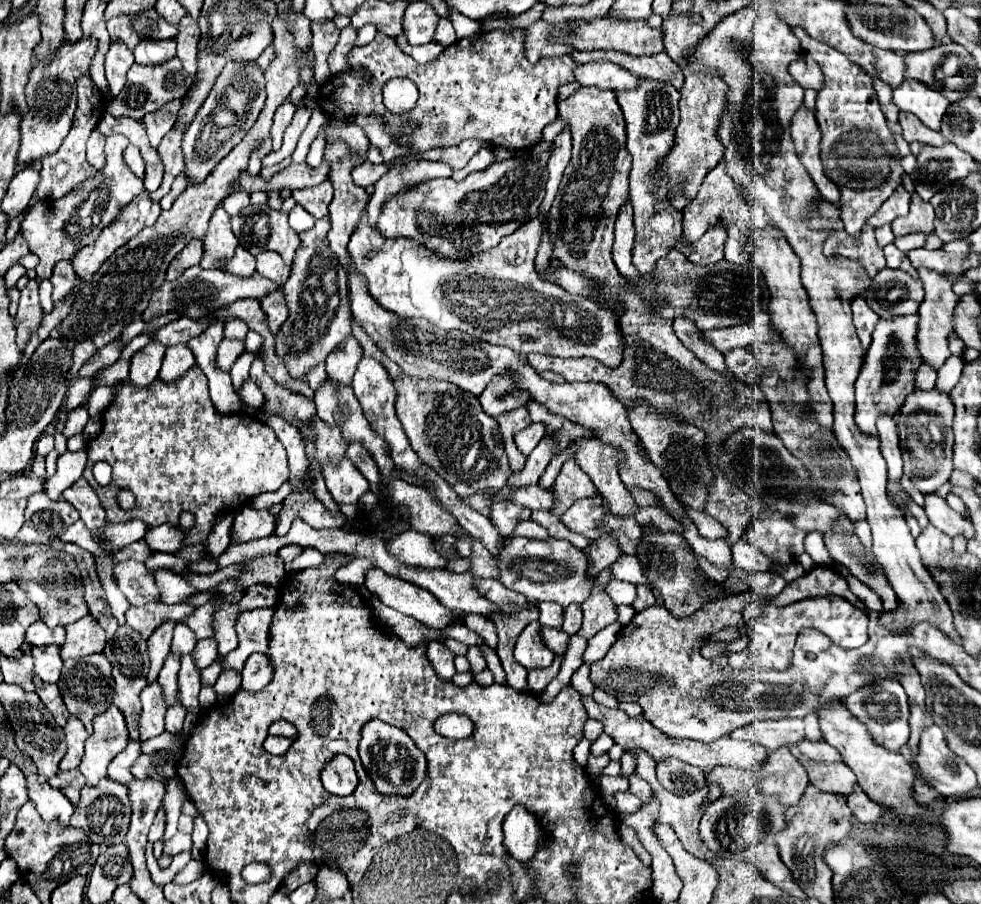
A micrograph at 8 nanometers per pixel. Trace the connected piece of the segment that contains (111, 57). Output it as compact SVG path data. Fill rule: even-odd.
M113 42L109 46L109 52L105 56L105 76L109 82L109 90L112 96L119 95L125 86L125 74L133 64L133 52L119 42Z

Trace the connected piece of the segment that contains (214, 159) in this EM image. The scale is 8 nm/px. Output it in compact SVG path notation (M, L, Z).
M227 62L223 72L217 76L207 100L199 108L195 120L189 124L183 138L185 154L185 172L191 180L201 182L207 174L227 156L251 130L251 124L257 120L265 104L263 72L253 62Z

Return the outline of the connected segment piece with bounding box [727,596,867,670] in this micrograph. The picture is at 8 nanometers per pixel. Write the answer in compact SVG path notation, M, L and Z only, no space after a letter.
M839 596L809 598L781 608L773 604L759 606L757 602L753 602L743 610L743 620L747 624L749 644L743 652L735 652L735 654L729 652L727 656L731 668L735 670L751 668L751 666L759 666L767 670L787 670L793 658L795 640L799 632L805 628L823 632L841 648L859 648L867 642L867 614Z

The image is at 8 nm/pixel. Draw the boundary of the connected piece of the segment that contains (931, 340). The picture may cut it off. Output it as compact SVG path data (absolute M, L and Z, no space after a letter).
M917 268L919 278L925 286L925 300L919 308L921 314L921 322L919 322L919 334L917 334L917 346L921 352L923 362L931 364L931 366L943 366L943 362L951 356L949 352L949 334L953 334L953 318L955 318L955 306L959 304L961 296L957 296L953 292L953 282L945 276L939 274L931 268Z

